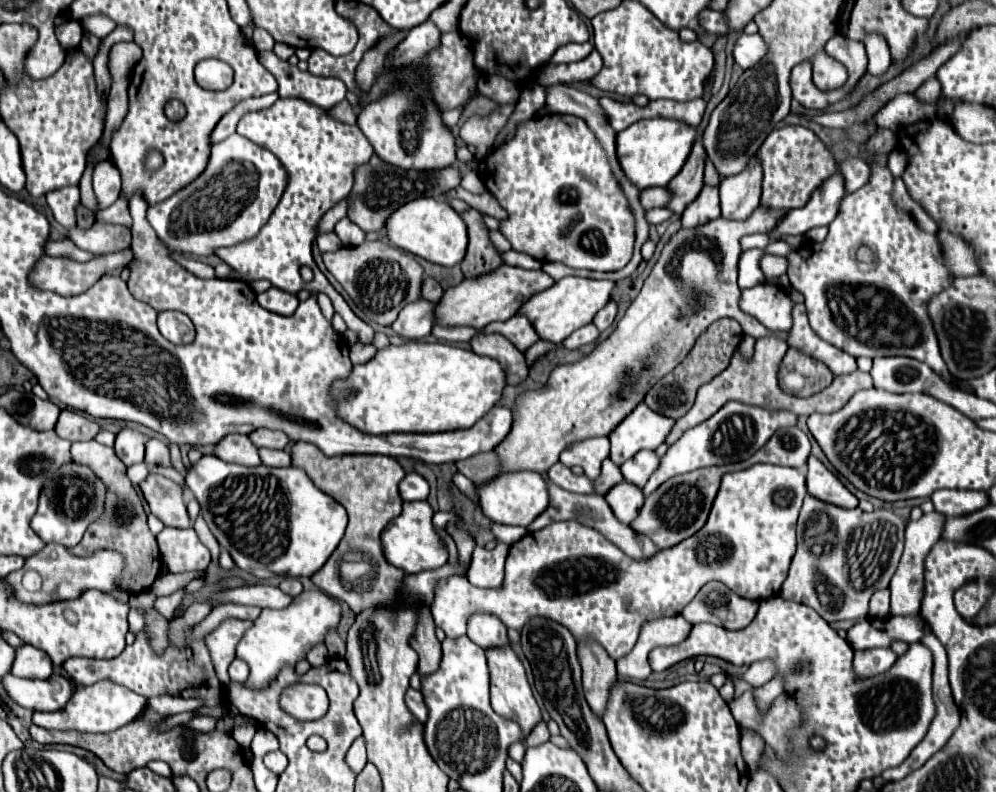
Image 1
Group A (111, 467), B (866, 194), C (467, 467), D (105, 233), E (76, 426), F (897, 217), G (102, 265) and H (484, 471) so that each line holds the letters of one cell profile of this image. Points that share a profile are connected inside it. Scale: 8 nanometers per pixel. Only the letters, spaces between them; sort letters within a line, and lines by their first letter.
A
B F
C H
D
E
G

